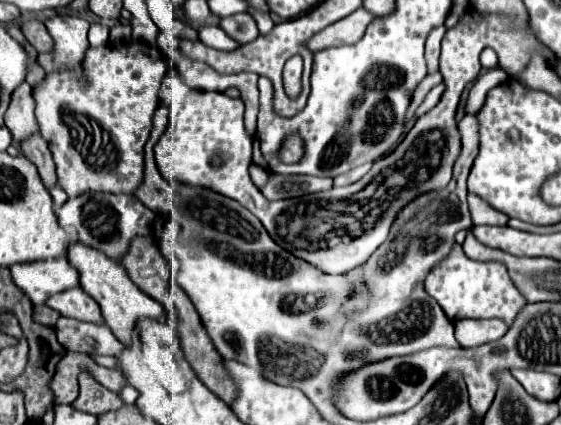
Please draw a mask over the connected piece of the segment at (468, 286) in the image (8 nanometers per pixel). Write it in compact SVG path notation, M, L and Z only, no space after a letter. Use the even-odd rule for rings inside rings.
M455 244L453 252L431 270L425 288L439 302L439 306L451 322L463 318L501 318L507 324L511 324L517 312L527 304L501 262L469 260L459 244Z

